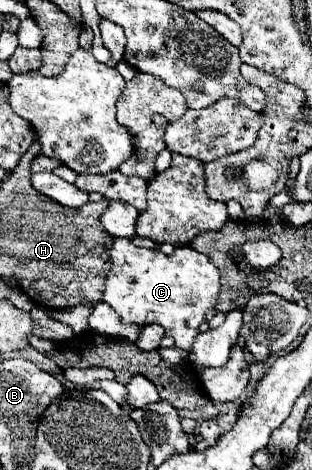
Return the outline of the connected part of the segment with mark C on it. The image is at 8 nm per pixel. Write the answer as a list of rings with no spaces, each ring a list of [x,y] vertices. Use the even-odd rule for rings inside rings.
[[[116,238],[110,250],[110,265],[103,299],[121,321],[141,327],[159,323],[175,339],[175,347],[189,351],[205,313],[213,309],[221,289],[219,269],[213,261],[187,245],[165,255],[158,249],[137,247],[129,239]]]

